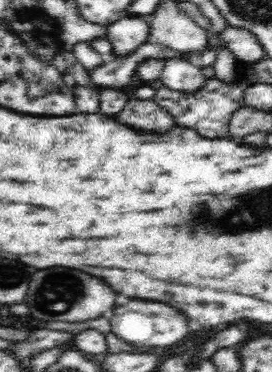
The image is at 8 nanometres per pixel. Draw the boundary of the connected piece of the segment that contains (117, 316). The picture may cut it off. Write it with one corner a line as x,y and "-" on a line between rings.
129,301
127,305
119,305
111,313
113,317
109,319
113,335
117,335
121,341
135,345
137,349
169,349
171,345
183,341
191,331
189,331
189,319
179,313
175,307
169,307
167,303
159,301

